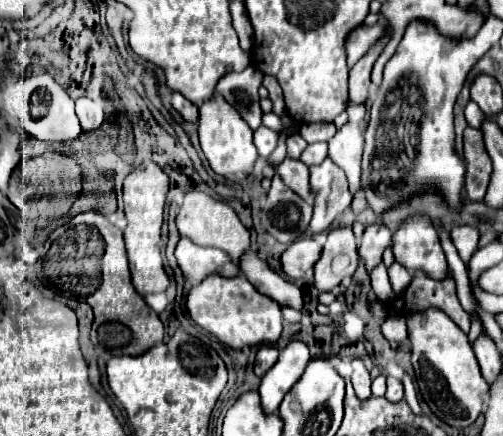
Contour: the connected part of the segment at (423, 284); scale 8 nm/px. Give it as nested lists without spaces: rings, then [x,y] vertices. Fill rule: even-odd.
[[[417,272],[413,276],[413,282],[409,284],[409,288],[405,290],[405,294],[401,296],[397,308],[401,306],[401,312],[409,312],[409,310],[425,310],[429,306],[437,306],[441,308],[447,316],[451,316],[451,320],[465,332],[469,334],[469,326],[471,326],[471,318],[469,314],[461,308],[457,294],[455,294],[455,282],[451,278],[437,282],[427,278],[425,274]]]

